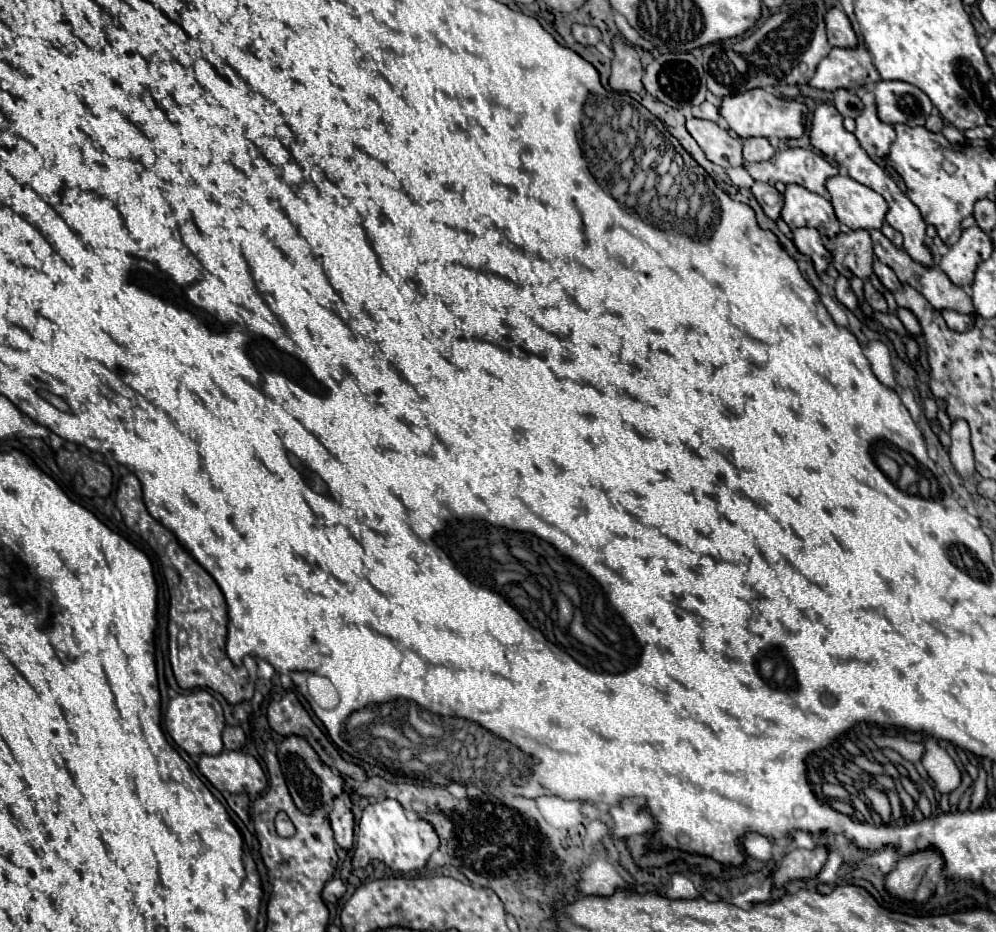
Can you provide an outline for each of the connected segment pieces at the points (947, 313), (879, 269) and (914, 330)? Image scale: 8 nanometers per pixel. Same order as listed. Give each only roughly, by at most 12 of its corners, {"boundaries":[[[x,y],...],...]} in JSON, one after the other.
{"boundaries":[[[944,309],[942,317],[952,331],[968,331],[974,327],[970,315]],[[874,259],[874,273],[888,291],[902,287],[896,273]],[[896,307],[908,333],[920,335],[920,323],[910,309]]]}

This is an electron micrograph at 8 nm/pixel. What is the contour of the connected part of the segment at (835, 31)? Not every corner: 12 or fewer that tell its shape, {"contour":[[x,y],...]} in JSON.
{"contour":[[838,7],[826,13],[826,33],[834,47],[856,49],[850,19]]}

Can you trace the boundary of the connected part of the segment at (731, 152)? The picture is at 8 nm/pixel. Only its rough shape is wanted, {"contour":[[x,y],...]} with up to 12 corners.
{"contour":[[714,121],[686,129],[712,163],[744,165],[742,143]]}

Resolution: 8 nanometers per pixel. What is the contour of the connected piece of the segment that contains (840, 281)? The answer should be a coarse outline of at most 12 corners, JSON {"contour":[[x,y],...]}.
{"contour":[[846,277],[836,279],[836,299],[854,311],[858,299]]}

